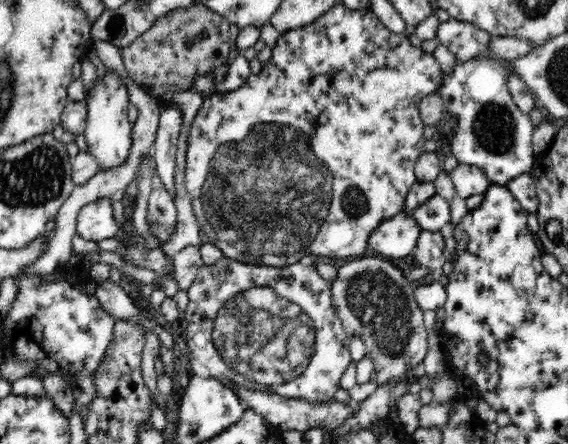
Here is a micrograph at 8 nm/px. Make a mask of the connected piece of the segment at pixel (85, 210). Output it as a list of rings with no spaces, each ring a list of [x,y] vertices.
[[[104,199],[84,205],[77,215],[75,233],[84,241],[100,242],[114,236],[116,231],[110,202]]]

